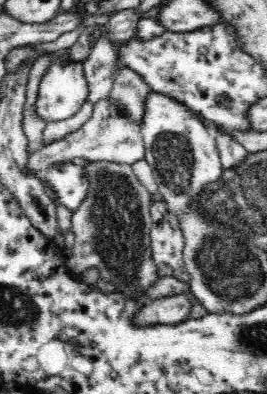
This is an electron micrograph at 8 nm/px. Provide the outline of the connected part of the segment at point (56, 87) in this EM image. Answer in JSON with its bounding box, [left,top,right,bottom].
[36,54,88,122]

